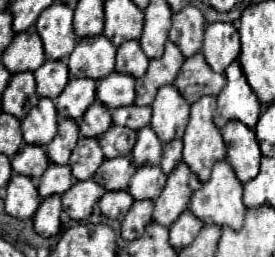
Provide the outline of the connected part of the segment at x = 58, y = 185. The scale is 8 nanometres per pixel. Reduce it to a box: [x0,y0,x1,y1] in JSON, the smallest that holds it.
[38,164,74,198]

